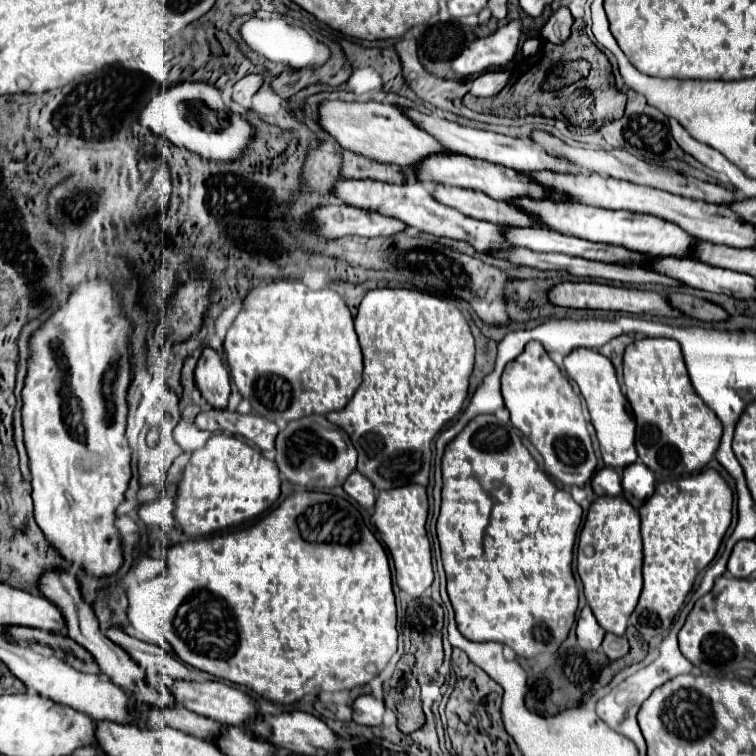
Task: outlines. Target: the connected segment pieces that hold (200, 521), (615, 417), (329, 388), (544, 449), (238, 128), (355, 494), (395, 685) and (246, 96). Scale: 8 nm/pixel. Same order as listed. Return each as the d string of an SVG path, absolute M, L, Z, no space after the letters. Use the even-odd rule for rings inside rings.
M211 435L209 441L191 453L191 461L187 463L183 471L183 479L177 487L177 499L175 499L175 511L173 517L179 525L179 529L185 535L199 537L213 531L221 531L233 525L239 525L247 519L253 519L261 513L265 513L277 499L279 499L279 469L273 461L265 459L257 449L249 447L247 443L229 437L229 435Z
M577 349L571 351L563 359L567 375L579 385L581 395L587 401L587 409L591 415L591 423L597 431L597 439L601 445L601 457L607 467L623 469L631 463L637 461L637 451L635 451L635 421L633 421L633 411L621 393L621 387L615 377L615 369L607 357L603 357L599 351L591 349Z
M273 281L251 289L225 335L225 357L239 393L265 419L295 421L343 409L361 385L363 355L345 301L331 289L311 291L301 281Z
M529 341L525 351L511 361L501 377L501 393L511 413L511 423L543 455L545 471L563 485L583 487L597 467L597 457L587 433L581 399L575 395L569 379L551 361L539 341Z
M179 83L171 89L165 89L161 95L151 97L151 101L143 107L139 119L141 125L149 127L157 135L163 135L171 143L187 147L211 161L239 159L249 139L253 137L253 127L223 103L219 89L207 83Z
M353 471L353 473L347 477L343 489L345 489L361 507L371 509L371 507L375 505L375 499L377 499L375 487L373 487L373 483L371 483L367 477L363 477L359 471Z
M397 665L391 679L383 683L385 705L397 715L397 727L403 733L413 733L423 727L425 713L421 709L419 685L409 667Z
M247 75L241 81L237 81L233 85L233 101L245 109L251 109L251 97L257 93L261 81L263 79L259 75Z

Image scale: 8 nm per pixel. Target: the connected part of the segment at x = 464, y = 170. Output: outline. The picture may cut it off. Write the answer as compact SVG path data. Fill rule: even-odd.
M431 153L425 159L421 159L419 163L413 165L415 167L415 175L419 175L419 181L431 181L431 183L441 183L441 185L457 185L457 187L467 187L467 189L475 189L475 191L483 191L493 199L499 201L507 201L515 195L531 195L533 199L543 199L543 197L551 197L553 191L547 191L535 183L531 183L525 175L507 169L507 167L497 167L495 163L487 163L481 159L471 159L459 153Z

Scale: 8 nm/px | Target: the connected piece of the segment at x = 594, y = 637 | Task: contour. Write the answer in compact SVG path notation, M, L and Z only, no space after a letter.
M587 605L579 613L577 627L575 627L575 635L577 635L579 645L583 649L587 649L587 651L597 651L601 647L601 641L605 637L605 631L597 623L597 619L593 617L593 613L591 613L591 609Z

